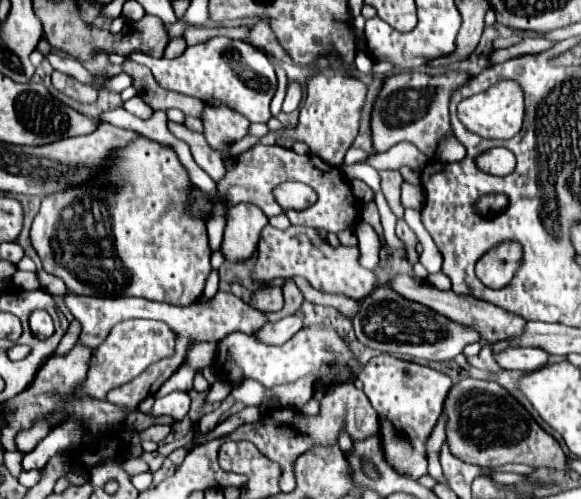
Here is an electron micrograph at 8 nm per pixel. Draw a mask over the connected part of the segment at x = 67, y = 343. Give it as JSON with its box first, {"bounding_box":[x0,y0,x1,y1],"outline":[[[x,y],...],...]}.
{"bounding_box":[52,320,80,356],"outline":[[[73,320],[70,324],[71,325],[69,326],[67,333],[61,339],[58,345],[58,348],[56,349],[54,354],[52,354],[52,356],[66,355],[72,349],[72,347],[75,345],[76,341],[78,340],[78,336],[80,334],[80,324],[76,320]]]}

